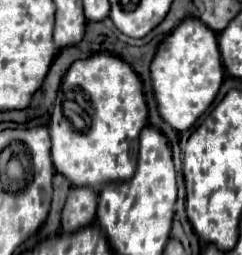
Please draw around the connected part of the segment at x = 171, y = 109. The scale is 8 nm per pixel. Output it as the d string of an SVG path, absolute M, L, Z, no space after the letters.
M184 19L158 47L150 65L154 95L160 117L176 131L188 131L204 115L204 111L216 99L224 67L220 59L218 39L214 31L208 31L198 19Z

